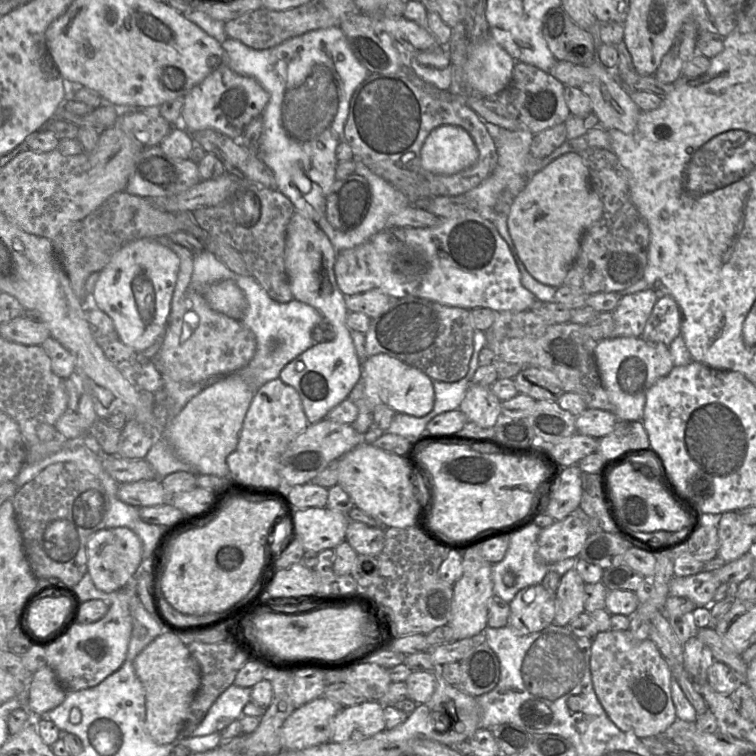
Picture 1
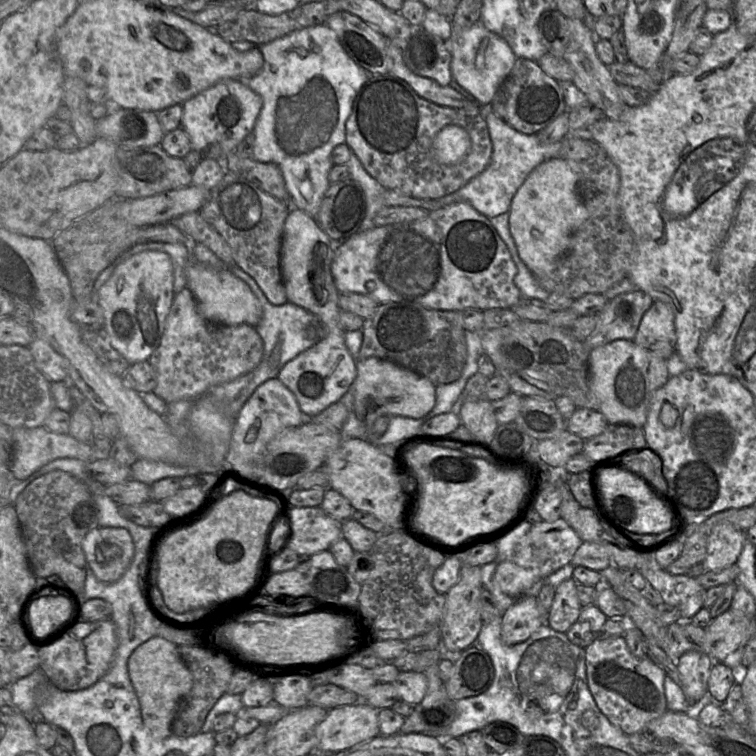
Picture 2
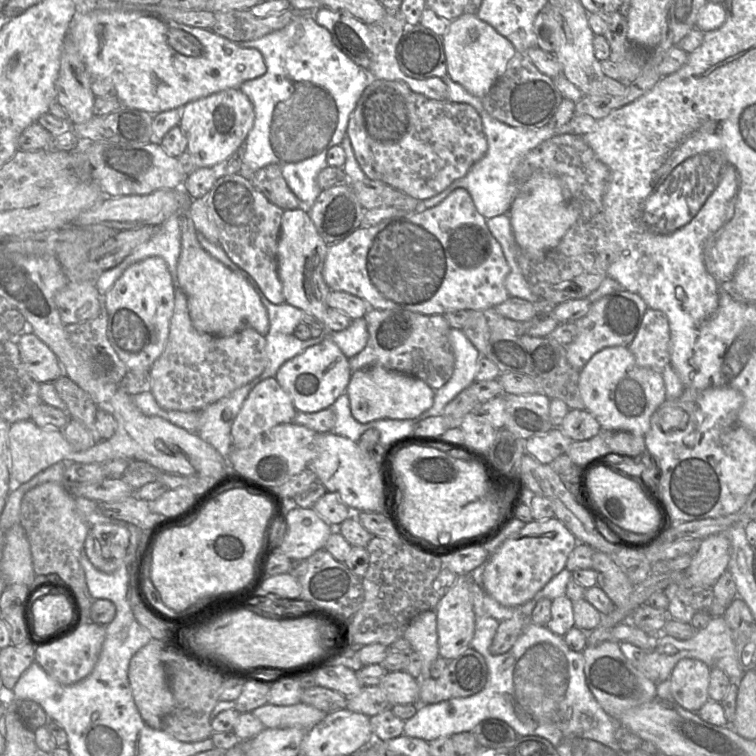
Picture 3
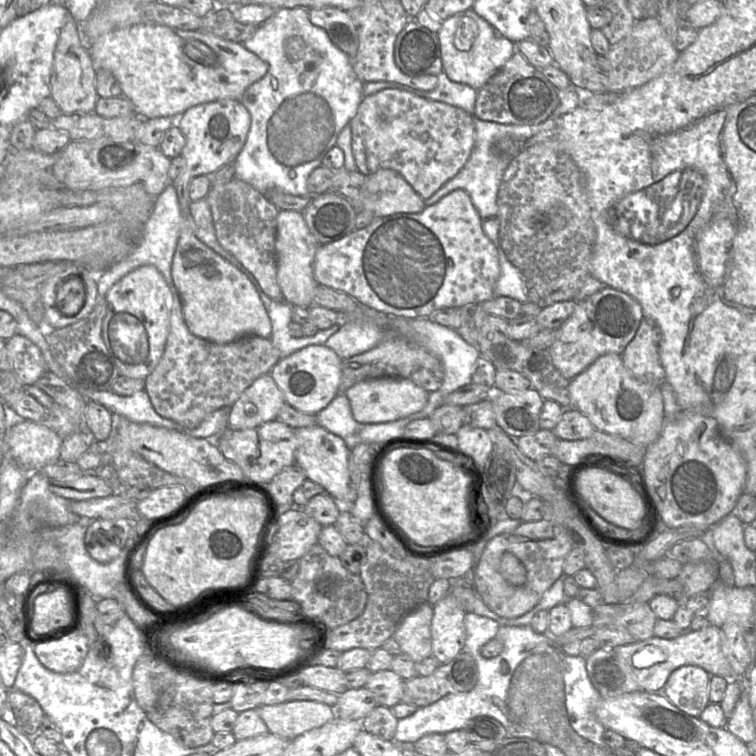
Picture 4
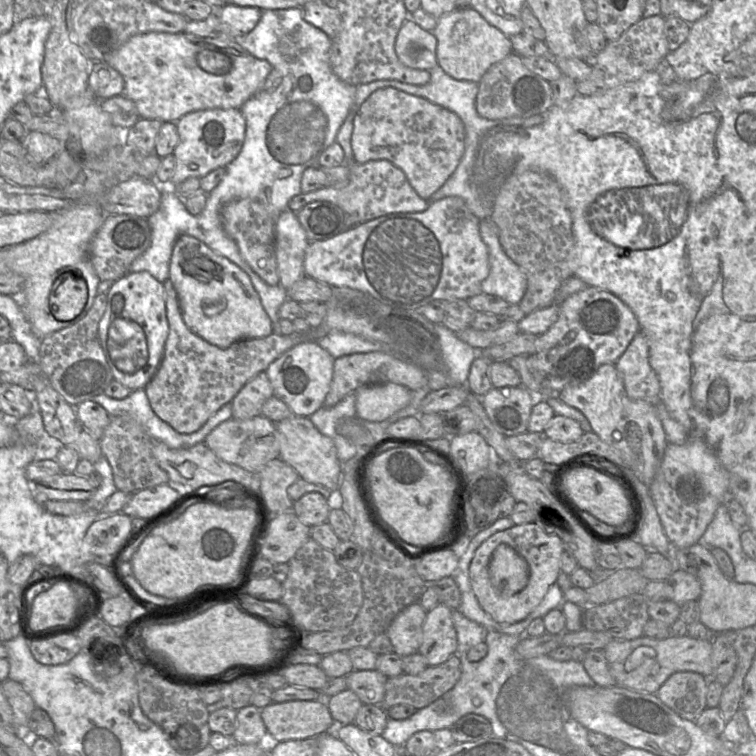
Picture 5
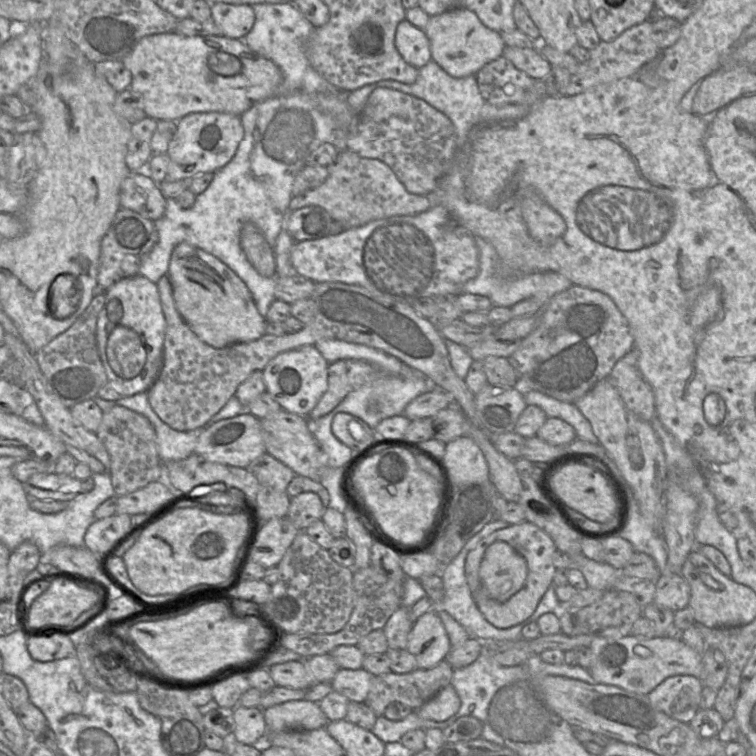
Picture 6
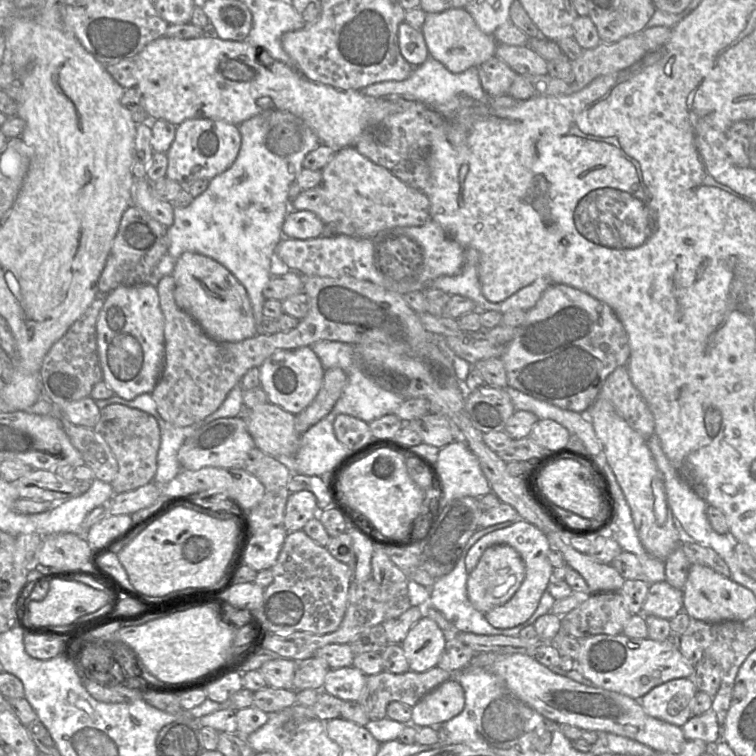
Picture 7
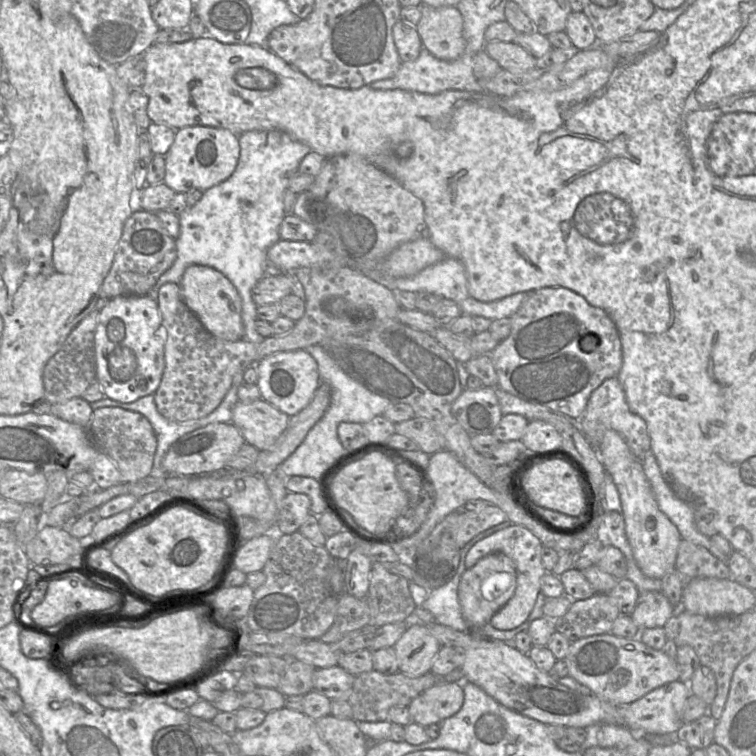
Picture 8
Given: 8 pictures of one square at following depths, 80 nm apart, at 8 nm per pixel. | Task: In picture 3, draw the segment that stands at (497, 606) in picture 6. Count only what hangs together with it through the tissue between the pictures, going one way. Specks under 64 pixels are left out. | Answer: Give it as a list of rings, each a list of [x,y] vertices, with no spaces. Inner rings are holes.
[[[555,516],[526,523],[489,556],[482,587],[488,595],[504,606],[522,605],[566,568],[568,557],[578,543],[573,533]]]

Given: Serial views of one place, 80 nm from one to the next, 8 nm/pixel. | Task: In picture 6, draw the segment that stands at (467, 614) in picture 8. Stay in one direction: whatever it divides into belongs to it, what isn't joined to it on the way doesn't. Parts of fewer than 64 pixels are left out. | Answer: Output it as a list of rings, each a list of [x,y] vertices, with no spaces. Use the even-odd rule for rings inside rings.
[[[496,541],[486,549],[479,576],[491,598],[508,600],[524,587],[527,575],[525,558],[507,542]]]

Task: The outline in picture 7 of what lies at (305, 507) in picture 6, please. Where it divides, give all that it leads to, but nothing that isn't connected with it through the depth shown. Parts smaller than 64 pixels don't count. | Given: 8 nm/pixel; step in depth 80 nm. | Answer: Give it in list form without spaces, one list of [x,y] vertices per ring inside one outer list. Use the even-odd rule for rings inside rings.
[[[311,491],[290,493],[282,525],[287,532],[303,530],[305,524],[317,515],[317,498]]]

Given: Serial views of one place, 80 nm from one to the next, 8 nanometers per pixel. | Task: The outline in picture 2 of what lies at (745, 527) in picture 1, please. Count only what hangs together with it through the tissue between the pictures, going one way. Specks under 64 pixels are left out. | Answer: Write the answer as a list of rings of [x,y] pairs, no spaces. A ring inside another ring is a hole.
[[[719,523],[710,531],[707,553],[702,564],[707,571],[721,570],[738,560],[746,541],[746,531],[728,523]]]

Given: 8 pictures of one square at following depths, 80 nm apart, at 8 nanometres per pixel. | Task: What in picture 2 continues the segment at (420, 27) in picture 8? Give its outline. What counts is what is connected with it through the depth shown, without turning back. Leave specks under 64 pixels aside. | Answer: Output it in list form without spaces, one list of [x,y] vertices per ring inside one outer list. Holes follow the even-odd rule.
[[[477,21],[469,27],[452,26],[447,46],[452,56],[453,80],[468,91],[480,105],[490,104],[517,59],[510,45],[501,36],[487,29],[481,21]]]

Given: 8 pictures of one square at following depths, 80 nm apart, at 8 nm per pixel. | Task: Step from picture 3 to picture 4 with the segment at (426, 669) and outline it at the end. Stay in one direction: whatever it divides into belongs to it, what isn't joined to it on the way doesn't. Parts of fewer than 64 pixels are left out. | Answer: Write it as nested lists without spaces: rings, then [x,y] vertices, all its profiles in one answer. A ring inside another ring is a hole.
[[[428,602],[420,604],[403,618],[393,634],[393,638],[400,645],[402,652],[409,655],[415,663],[433,656],[431,636],[433,613],[433,605]]]

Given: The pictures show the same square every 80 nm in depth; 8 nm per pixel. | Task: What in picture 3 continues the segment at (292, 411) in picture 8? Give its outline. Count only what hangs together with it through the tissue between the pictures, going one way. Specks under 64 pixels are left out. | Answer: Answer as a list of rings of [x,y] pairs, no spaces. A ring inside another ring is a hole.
[[[326,329],[326,335],[319,344],[286,361],[276,373],[275,378],[291,397],[297,411],[313,413],[331,407],[346,391],[352,375],[349,358],[332,340],[332,332],[336,331]]]

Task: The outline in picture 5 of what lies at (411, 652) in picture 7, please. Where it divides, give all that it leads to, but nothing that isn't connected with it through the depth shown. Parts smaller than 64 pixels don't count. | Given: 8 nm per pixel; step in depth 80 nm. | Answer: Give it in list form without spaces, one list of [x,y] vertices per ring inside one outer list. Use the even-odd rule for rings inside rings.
[[[442,603],[427,612],[418,652],[425,656],[429,666],[440,665],[457,652],[457,633],[452,613],[453,610]]]

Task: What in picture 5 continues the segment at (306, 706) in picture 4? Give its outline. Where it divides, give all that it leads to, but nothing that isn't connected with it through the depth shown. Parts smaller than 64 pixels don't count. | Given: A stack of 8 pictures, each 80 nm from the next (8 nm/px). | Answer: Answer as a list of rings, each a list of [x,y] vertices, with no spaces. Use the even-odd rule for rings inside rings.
[[[326,701],[272,702],[260,712],[268,731],[267,741],[274,743],[317,737],[335,727]]]

